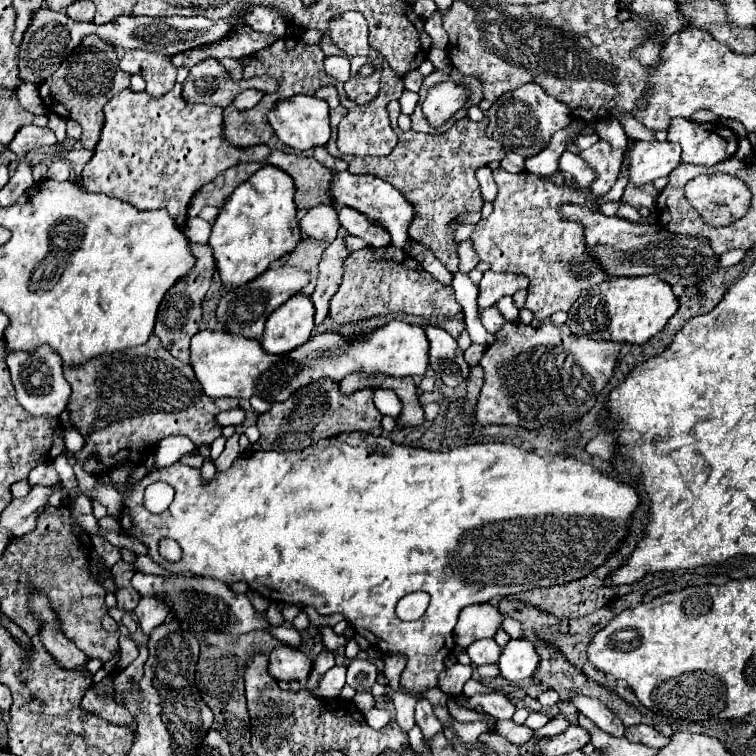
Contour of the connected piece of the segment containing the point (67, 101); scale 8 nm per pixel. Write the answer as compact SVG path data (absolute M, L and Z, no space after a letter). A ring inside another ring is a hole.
M92 34L92 36L86 36L74 48L74 52L68 56L68 60L62 62L62 66L48 80L44 80L38 86L38 96L42 98L42 102L46 104L46 108L52 114L58 114L68 120L76 120L82 126L80 144L88 150L94 150L94 146L98 144L98 138L100 138L102 124L104 124L102 108L112 96L122 92L124 88L128 88L128 78L130 78L130 74L122 72L118 66L114 46L110 46L108 42L104 42L102 38Z

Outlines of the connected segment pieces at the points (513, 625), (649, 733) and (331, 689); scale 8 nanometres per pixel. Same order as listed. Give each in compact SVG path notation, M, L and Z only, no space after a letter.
M504 618L504 624L502 628L510 634L510 638L524 638L524 630L522 630L522 624L514 618Z
M648 724L628 726L624 736L626 736L630 742L640 742L640 744L650 746L650 748L664 748L664 746L668 746L668 742L670 742L668 736L662 736L660 732L656 732L656 730L654 730L652 726L648 726Z
M336 664L322 676L320 684L314 690L310 690L310 694L316 698L338 698L344 682L346 682L346 666Z

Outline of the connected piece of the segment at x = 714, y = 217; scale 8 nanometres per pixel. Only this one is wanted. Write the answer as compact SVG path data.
M702 174L686 184L686 198L706 224L724 226L740 220L750 208L748 186L730 174Z

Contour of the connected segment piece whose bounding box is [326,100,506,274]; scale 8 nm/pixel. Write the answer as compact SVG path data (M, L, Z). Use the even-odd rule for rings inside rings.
M398 100L388 104L390 122L394 132L398 134L400 142L396 148L382 158L360 158L360 156L344 156L336 148L336 128L340 120L344 118L344 106L330 110L330 124L332 124L332 138L328 140L326 148L332 156L342 158L348 162L350 172L358 174L372 174L386 182L390 182L398 192L414 206L414 220L408 226L408 238L426 246L434 256L452 272L458 272L458 252L454 242L454 232L448 230L448 224L466 212L480 212L484 206L484 200L480 196L480 184L476 180L476 170L482 166L488 166L490 162L500 162L506 156L506 148L502 144L496 144L486 134L488 118L482 122L472 122L468 118L458 120L448 132L444 134L422 134L422 132L402 132L396 126L396 118L400 116L400 104Z

